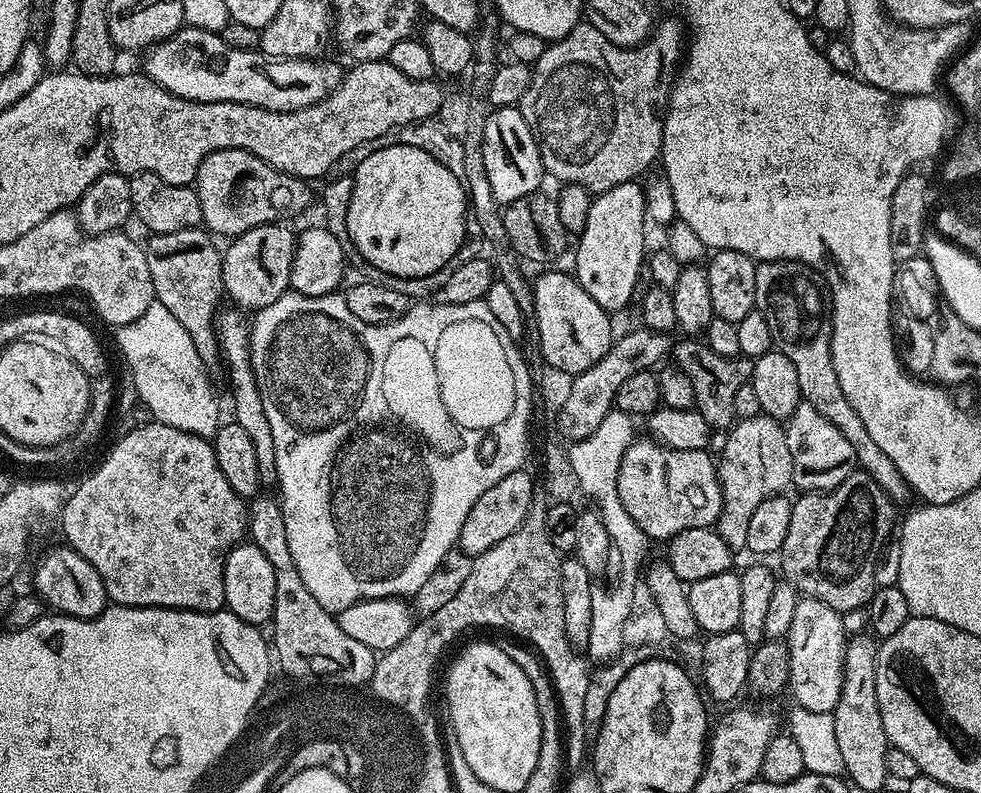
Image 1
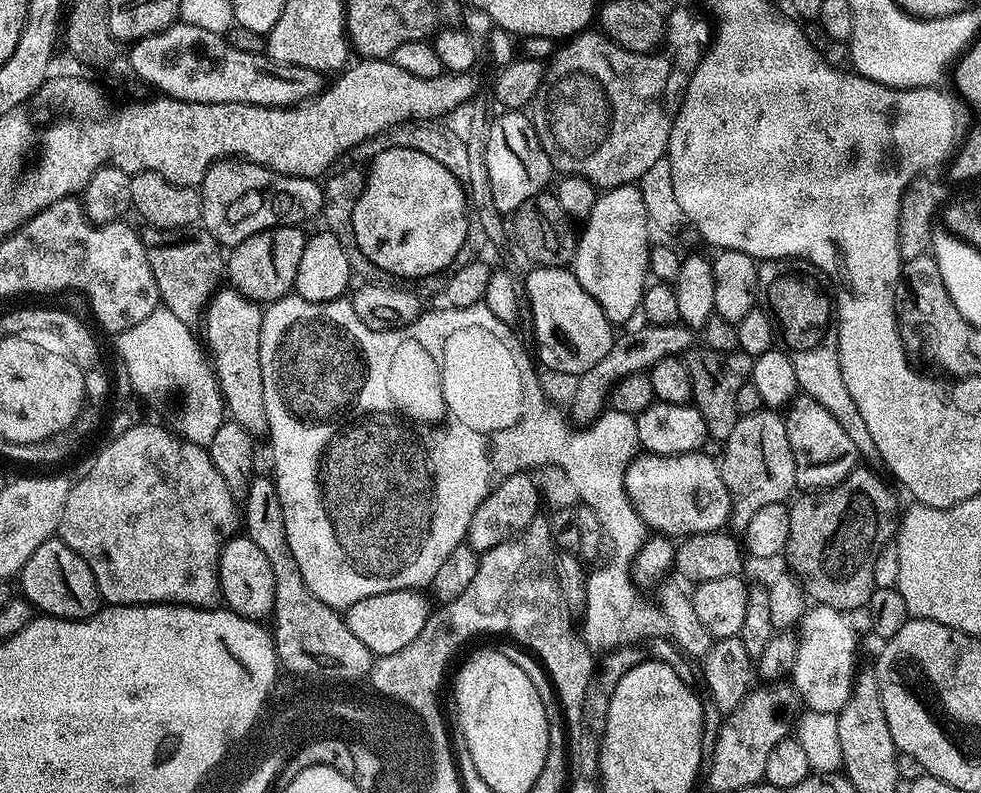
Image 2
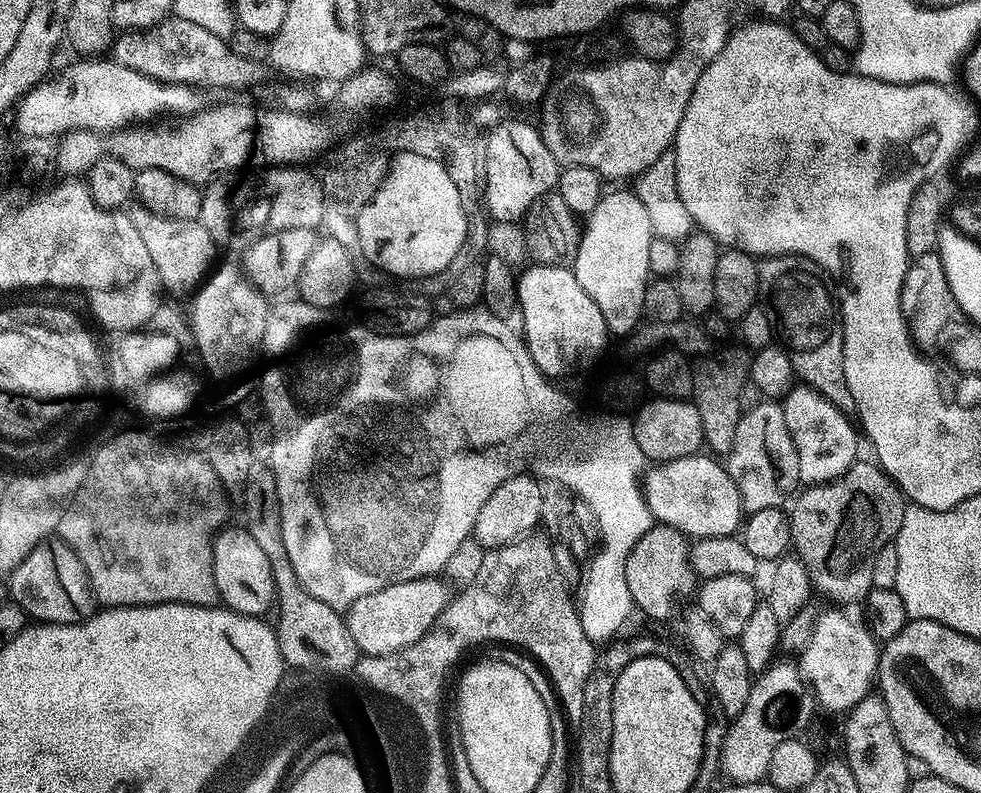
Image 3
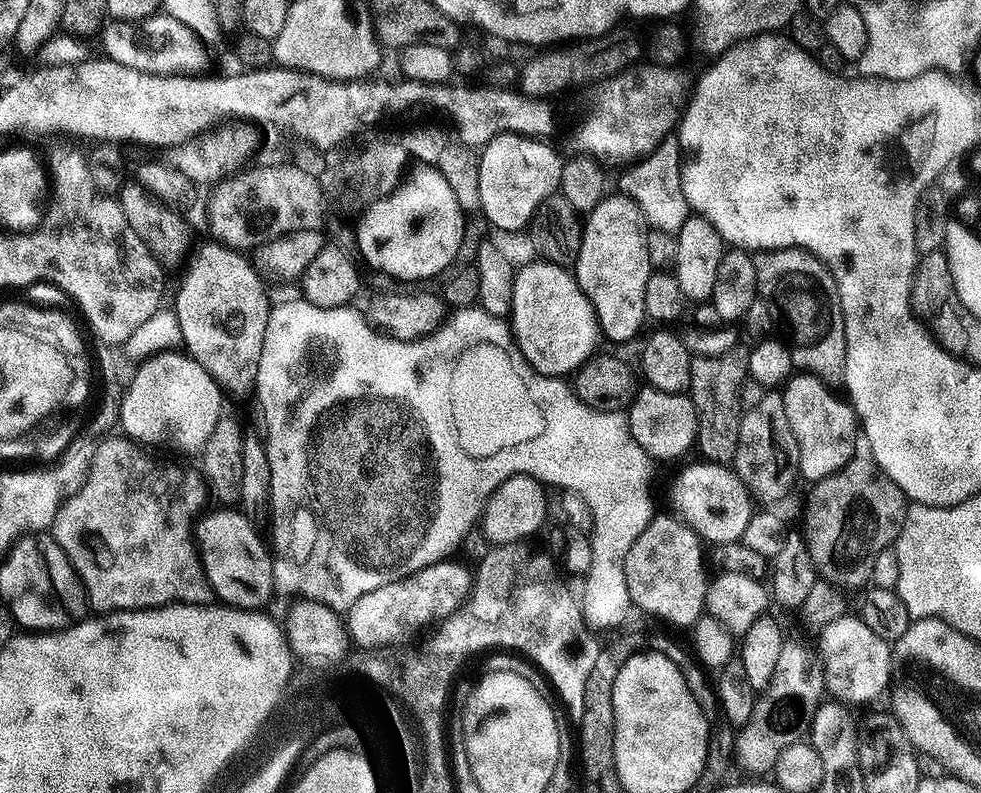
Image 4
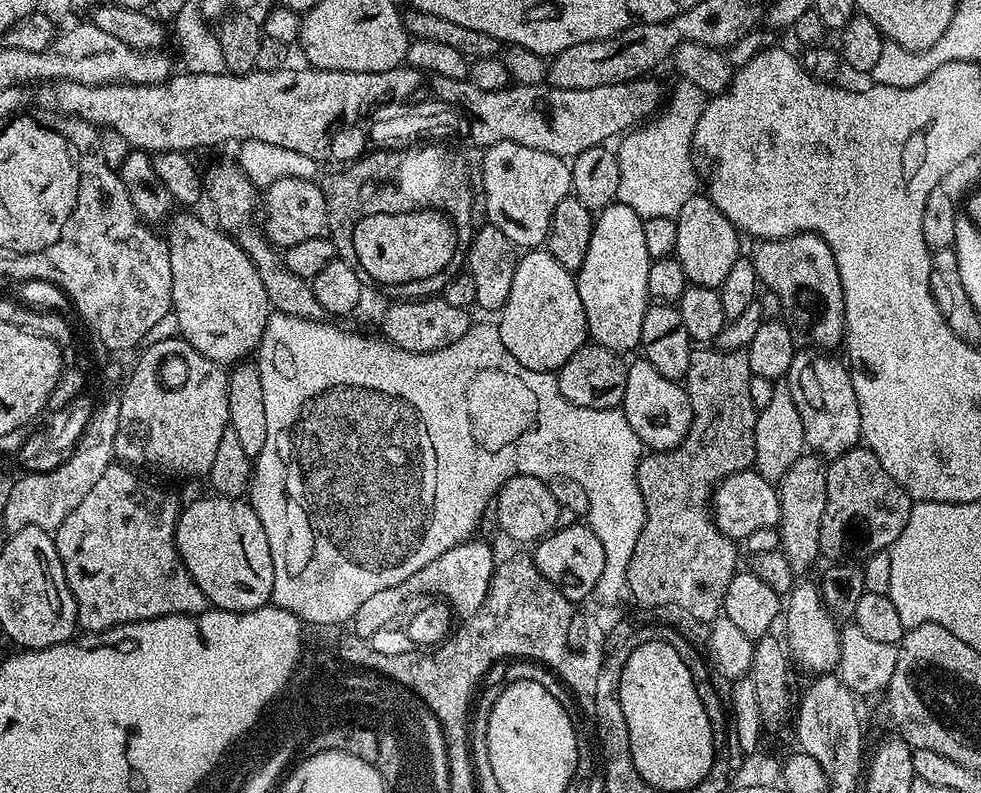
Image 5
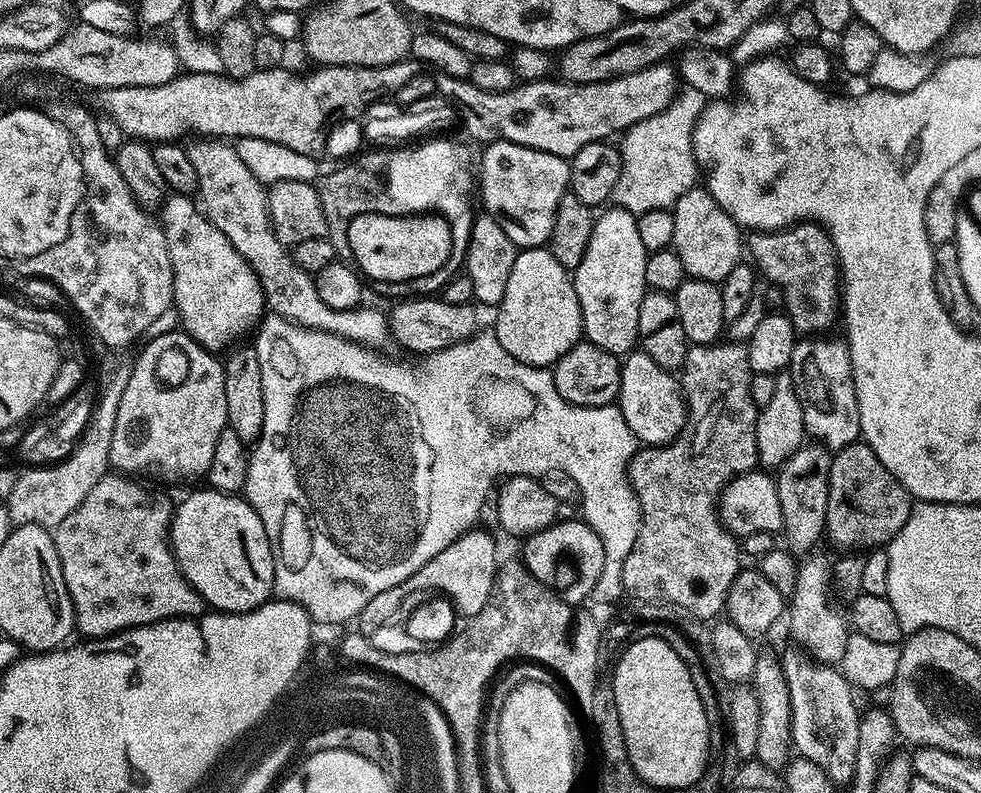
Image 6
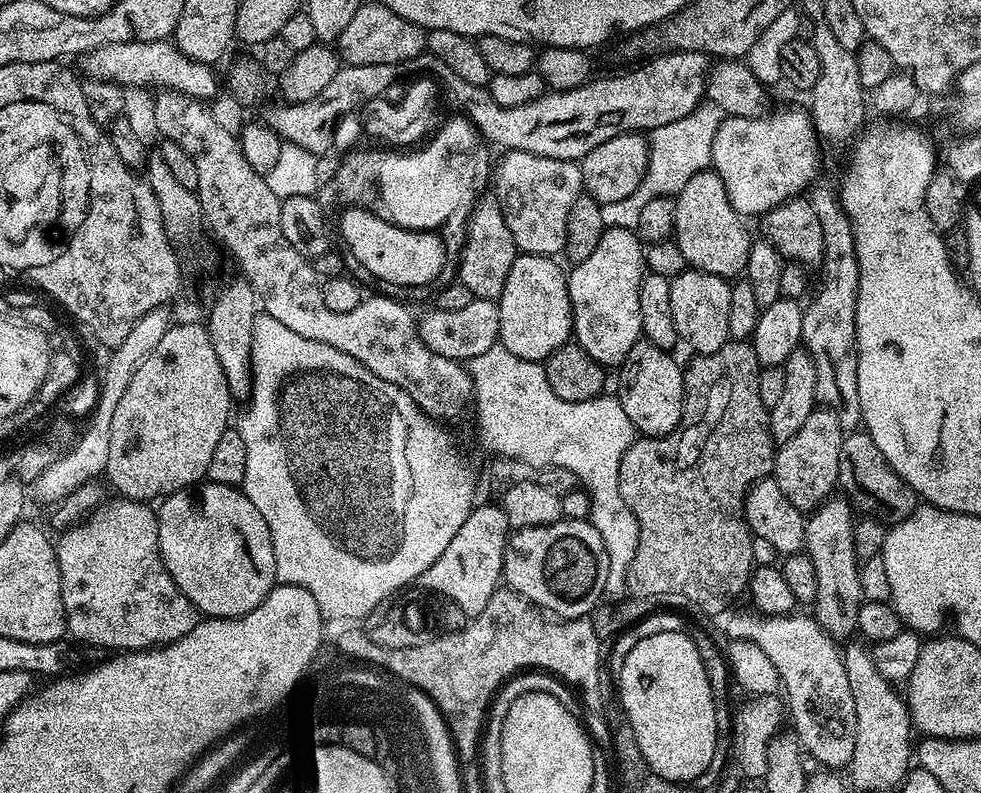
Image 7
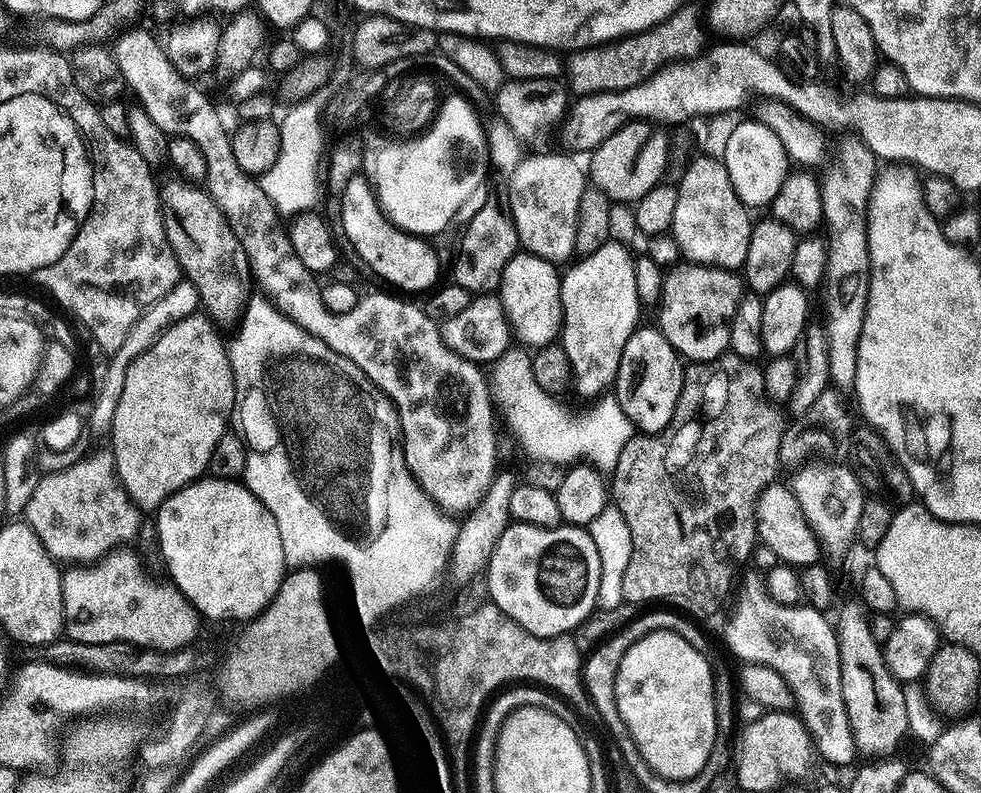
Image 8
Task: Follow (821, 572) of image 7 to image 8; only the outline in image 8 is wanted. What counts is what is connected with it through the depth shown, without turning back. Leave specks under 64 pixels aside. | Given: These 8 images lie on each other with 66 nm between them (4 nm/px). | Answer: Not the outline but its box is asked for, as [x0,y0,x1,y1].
[791,464,866,561]

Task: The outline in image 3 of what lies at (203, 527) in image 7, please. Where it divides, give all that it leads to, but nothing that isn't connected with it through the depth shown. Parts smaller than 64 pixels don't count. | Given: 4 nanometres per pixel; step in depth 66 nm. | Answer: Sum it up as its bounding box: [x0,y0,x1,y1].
[212,526,276,617]

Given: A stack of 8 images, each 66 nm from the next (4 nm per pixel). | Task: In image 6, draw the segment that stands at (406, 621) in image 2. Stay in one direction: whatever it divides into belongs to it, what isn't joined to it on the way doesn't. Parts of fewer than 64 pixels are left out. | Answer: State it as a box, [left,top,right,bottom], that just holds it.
[358,530,498,634]

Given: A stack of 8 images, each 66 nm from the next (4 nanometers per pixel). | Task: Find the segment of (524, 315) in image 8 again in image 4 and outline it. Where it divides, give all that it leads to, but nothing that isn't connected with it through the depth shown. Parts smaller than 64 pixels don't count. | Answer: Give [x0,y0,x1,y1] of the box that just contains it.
[510,258,602,377]

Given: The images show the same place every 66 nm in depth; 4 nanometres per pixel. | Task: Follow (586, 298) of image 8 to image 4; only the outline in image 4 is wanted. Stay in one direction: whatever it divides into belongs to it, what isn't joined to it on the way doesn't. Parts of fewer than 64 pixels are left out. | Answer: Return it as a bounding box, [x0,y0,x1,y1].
[574,194,654,344]

